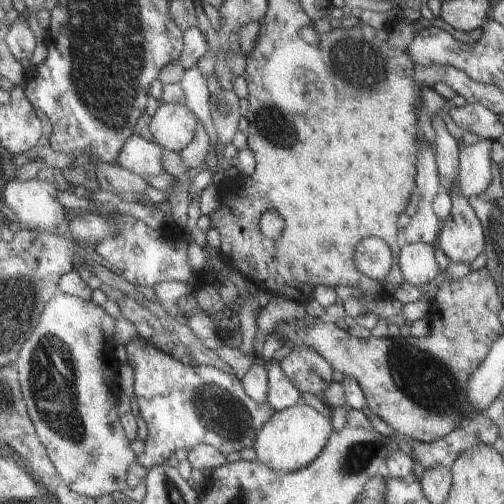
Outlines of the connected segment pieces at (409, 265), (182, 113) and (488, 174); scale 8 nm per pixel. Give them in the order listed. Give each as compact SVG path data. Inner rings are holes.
M412 243L403 247L398 257L398 265L406 281L418 286L426 286L436 280L444 269L436 258L437 245Z
M164 103L153 116L152 134L167 150L181 153L196 138L199 117L187 105Z
M479 139L476 144L462 144L460 176L458 184L462 186L464 196L478 195L492 182L491 158L493 141Z

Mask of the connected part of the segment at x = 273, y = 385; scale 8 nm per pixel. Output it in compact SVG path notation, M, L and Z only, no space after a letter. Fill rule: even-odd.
M272 361L267 365L270 370L270 394L268 403L278 411L295 407L300 402L300 398L302 398L302 390L284 372L281 363Z

